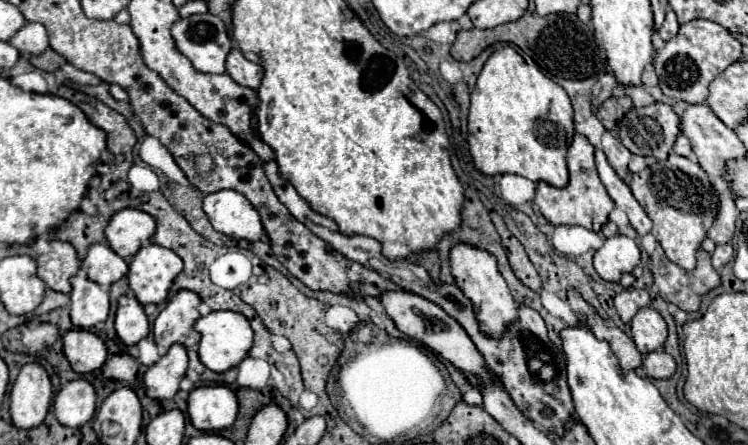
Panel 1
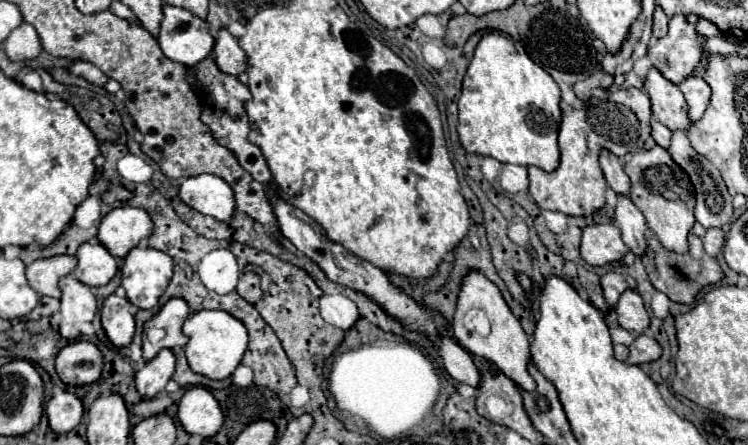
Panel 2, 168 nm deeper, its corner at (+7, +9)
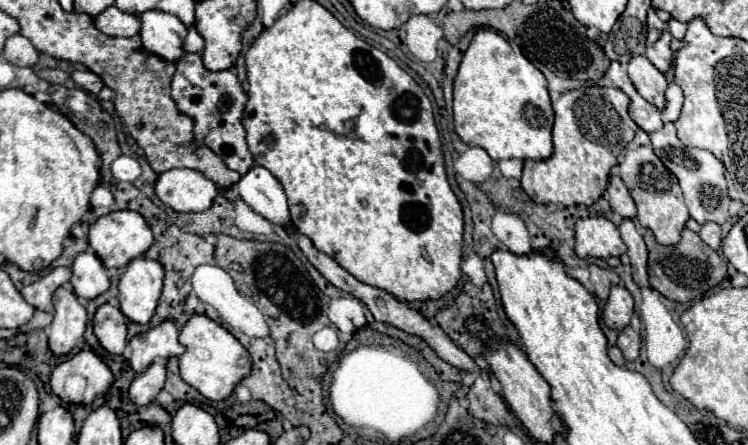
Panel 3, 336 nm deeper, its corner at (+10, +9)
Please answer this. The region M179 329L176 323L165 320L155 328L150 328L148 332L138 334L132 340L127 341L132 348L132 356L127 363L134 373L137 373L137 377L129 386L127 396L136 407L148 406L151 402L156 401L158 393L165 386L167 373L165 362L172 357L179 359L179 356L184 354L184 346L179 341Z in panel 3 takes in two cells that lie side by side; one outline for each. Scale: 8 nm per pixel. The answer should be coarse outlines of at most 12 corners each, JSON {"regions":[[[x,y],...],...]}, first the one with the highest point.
{"regions":[[[165,320],[127,341],[134,373],[184,354],[179,327]],[[165,362],[137,373],[127,391],[136,407],[155,402],[165,386]]]}

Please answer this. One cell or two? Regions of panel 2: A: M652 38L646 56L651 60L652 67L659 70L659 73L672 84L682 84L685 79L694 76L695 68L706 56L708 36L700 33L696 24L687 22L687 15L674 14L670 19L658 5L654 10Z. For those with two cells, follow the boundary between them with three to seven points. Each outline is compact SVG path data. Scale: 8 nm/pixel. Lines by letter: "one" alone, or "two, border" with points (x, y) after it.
A: two, border (669, 18), (667, 32), (664, 36), (653, 39)

